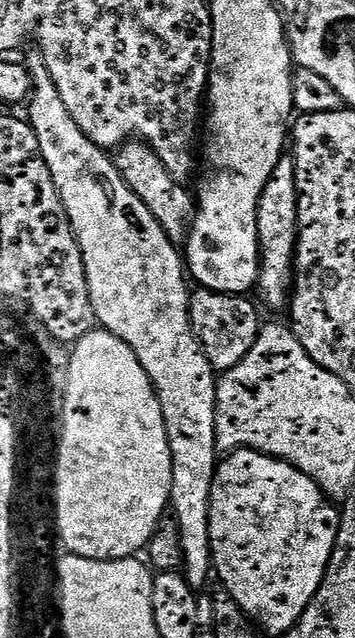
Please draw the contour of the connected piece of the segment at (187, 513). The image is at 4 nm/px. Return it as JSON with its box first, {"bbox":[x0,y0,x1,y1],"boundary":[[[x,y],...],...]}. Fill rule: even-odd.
{"bbox":[26,53,218,589],"boundary":[[[33,53],[26,59],[26,66],[32,76],[32,90],[27,100],[27,122],[32,124],[38,137],[40,152],[48,163],[54,183],[60,194],[68,219],[72,223],[72,232],[80,246],[86,269],[86,281],[90,289],[90,299],[94,305],[96,322],[111,335],[117,335],[138,357],[142,369],[156,390],[158,401],[162,405],[162,417],[166,421],[170,453],[172,454],[172,497],[170,511],[176,520],[182,537],[184,566],[182,574],[194,589],[201,589],[208,583],[208,575],[213,574],[212,546],[210,545],[210,505],[214,477],[218,466],[218,448],[216,445],[216,381],[217,372],[210,365],[206,353],[200,348],[196,334],[192,331],[192,322],[188,312],[190,298],[189,280],[186,278],[186,263],[176,252],[177,244],[158,225],[154,213],[126,185],[120,176],[113,156],[107,150],[90,141],[82,129],[70,117],[70,109],[62,101],[54,85],[43,55]]]}

